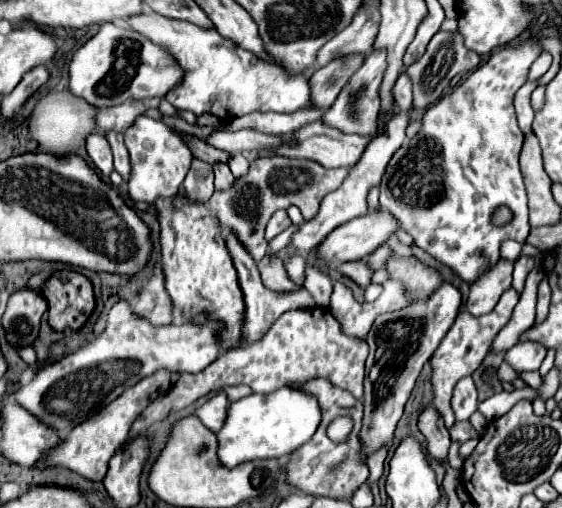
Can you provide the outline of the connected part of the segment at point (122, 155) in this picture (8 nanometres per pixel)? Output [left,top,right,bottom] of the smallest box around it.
[107,135,131,183]

